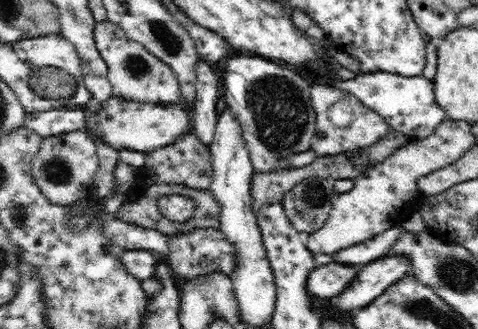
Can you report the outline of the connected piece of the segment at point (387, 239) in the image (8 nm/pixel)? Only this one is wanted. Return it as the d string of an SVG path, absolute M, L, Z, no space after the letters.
M392 226L392 228L382 234L378 234L371 241L362 242L359 245L338 251L332 257L334 262L347 265L361 264L378 260L381 256L384 256L389 250L390 246L400 239L402 232L402 226Z

